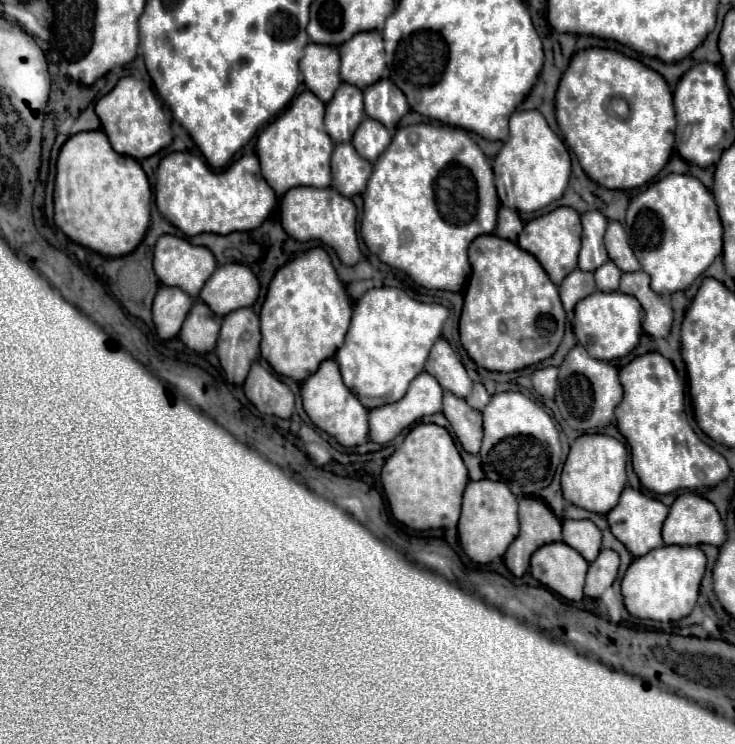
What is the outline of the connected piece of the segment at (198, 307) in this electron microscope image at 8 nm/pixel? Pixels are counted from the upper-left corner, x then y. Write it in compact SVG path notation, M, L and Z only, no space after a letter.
M196 299L190 313L186 315L186 321L180 331L180 339L188 349L196 353L208 353L216 345L220 323L222 317L214 315L212 309L202 299Z

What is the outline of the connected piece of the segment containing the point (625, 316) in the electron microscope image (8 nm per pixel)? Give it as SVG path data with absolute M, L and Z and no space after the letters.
M594 291L592 295L584 297L576 305L576 321L574 333L578 343L596 359L618 359L628 355L640 341L640 303L632 299L632 295L624 295L620 291L604 293Z

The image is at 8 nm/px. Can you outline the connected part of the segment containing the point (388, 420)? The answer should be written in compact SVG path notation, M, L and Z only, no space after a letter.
M422 371L410 383L408 393L400 401L390 403L390 405L382 405L382 407L376 407L376 409L370 409L370 439L374 443L388 443L402 429L410 427L420 417L426 417L426 415L432 415L432 413L438 413L438 411L442 411L442 387L440 387L440 383L430 373Z

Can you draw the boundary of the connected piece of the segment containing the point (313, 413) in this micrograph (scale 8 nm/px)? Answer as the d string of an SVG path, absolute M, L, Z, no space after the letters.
M326 359L324 363L320 363L318 371L302 383L302 401L304 411L308 413L312 423L332 435L340 445L356 447L368 439L368 409L344 385L338 363L334 359Z

